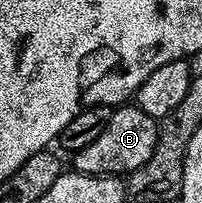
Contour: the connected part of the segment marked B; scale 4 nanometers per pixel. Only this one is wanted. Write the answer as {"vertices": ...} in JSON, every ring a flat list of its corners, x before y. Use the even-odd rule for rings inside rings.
{"vertices":[[120,105,115,108,106,121,106,129,86,149,75,152,71,156,71,170,81,171,84,175,115,175,127,177,137,171,146,161,150,161,150,153,154,153,154,145,158,145,160,124,150,113,142,113,135,105]]}

